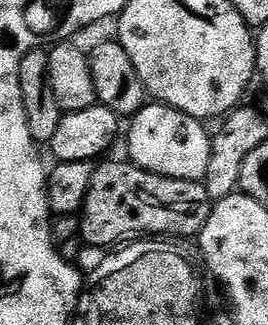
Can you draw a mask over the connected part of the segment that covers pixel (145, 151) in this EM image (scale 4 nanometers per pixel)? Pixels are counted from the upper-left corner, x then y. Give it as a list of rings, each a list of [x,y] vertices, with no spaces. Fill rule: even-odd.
[[[156,101],[146,102],[138,115],[129,123],[129,155],[136,167],[163,177],[175,177],[183,181],[204,180],[207,161],[211,161],[210,132],[205,132],[206,124],[174,107]]]

